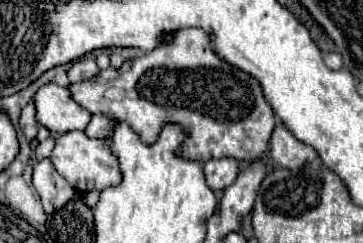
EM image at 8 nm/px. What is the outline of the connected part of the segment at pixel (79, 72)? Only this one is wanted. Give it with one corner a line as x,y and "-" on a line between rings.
84,57
80,61
74,61
70,71
68,71
68,81
70,83
78,83
78,81
88,81
92,77
96,77
96,73
100,73
94,57

